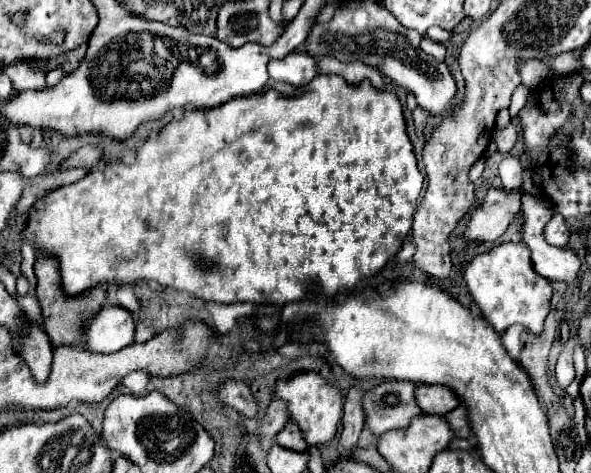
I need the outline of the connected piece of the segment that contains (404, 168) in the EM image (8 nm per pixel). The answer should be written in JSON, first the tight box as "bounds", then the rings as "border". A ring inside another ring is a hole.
{"bounds":[23,75,423,305],"border":[[[317,75],[309,85],[299,87],[293,97],[285,97],[275,89],[267,89],[257,95],[235,97],[233,101],[213,109],[185,111],[179,121],[167,123],[159,135],[141,141],[135,147],[135,161],[131,165],[123,161],[105,161],[103,171],[89,171],[81,181],[57,187],[45,197],[37,199],[33,213],[27,217],[23,239],[45,257],[57,259],[61,291],[67,297],[77,297],[101,283],[129,287],[153,281],[159,287],[175,287],[177,291],[187,291],[205,301],[223,305],[243,301],[257,305],[287,305],[293,301],[303,301],[315,291],[323,293],[325,297],[333,297],[343,289],[351,291],[359,285],[359,281],[375,275],[381,267],[385,267],[385,263],[399,253],[407,233],[411,231],[421,187],[423,175],[417,167],[413,145],[407,137],[407,127],[397,95],[393,91],[379,91],[369,81],[349,85],[339,75]]]}

